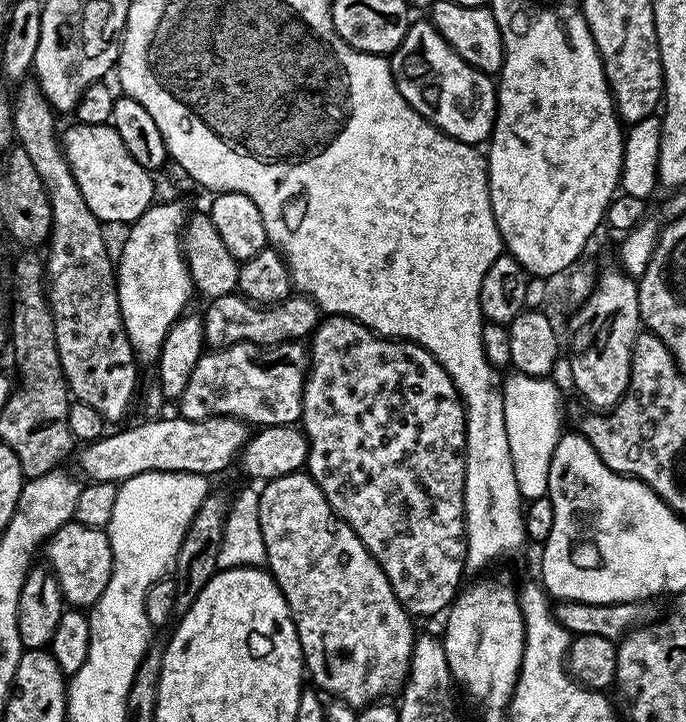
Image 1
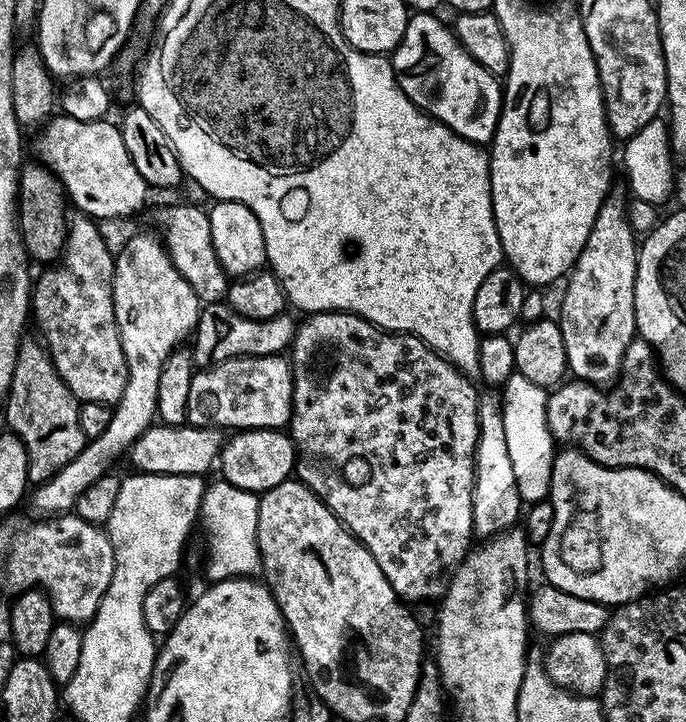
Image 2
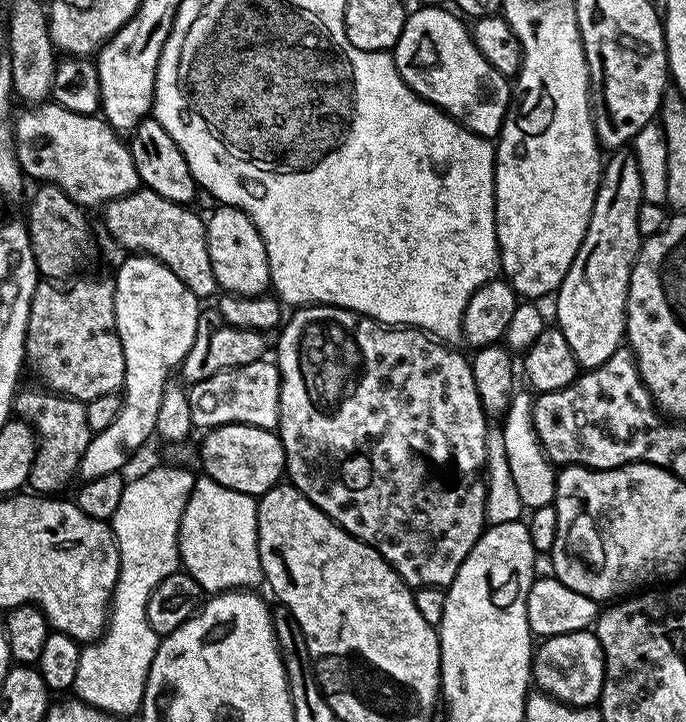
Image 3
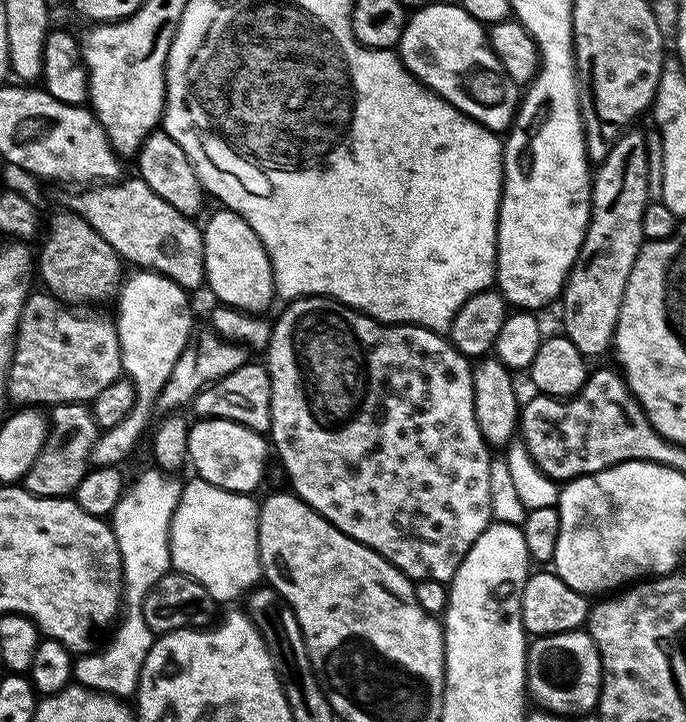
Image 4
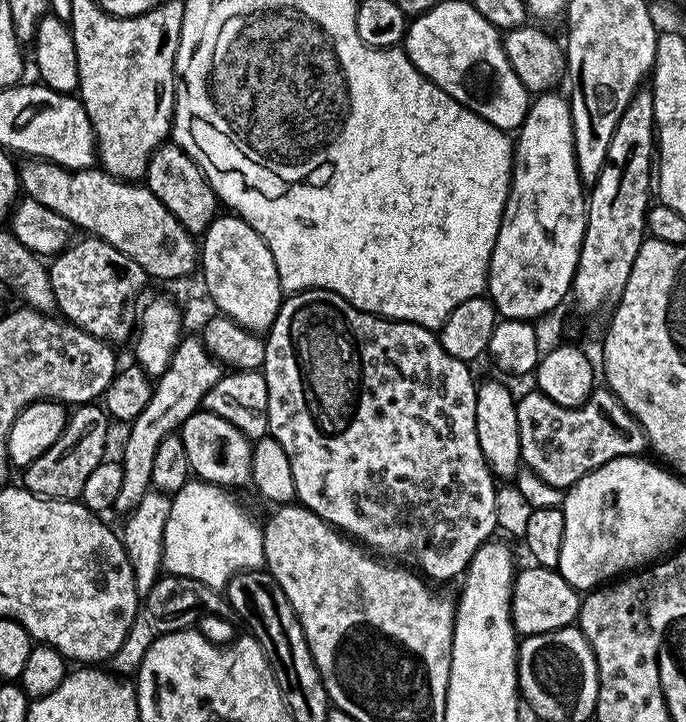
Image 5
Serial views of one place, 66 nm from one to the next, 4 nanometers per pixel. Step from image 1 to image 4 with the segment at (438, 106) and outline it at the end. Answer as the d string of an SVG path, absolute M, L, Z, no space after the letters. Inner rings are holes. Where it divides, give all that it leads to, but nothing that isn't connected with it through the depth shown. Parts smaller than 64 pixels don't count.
M459 3L428 4L425 8L418 9L413 16L411 13L407 17L398 45L398 55L415 80L423 82L431 92L438 93L462 115L469 116L493 134L507 133L512 127L512 119L516 116L517 107L522 99L521 89L510 78L510 74L506 74L502 62L498 62L498 58L492 52L485 25L475 20Z

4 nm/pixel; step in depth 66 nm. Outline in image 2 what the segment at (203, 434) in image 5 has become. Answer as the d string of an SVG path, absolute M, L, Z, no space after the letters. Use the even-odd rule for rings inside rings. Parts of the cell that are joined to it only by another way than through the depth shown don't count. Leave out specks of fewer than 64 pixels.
M250 428L229 435L220 449L218 472L223 479L242 490L263 494L293 475L296 467L296 444L284 430Z

